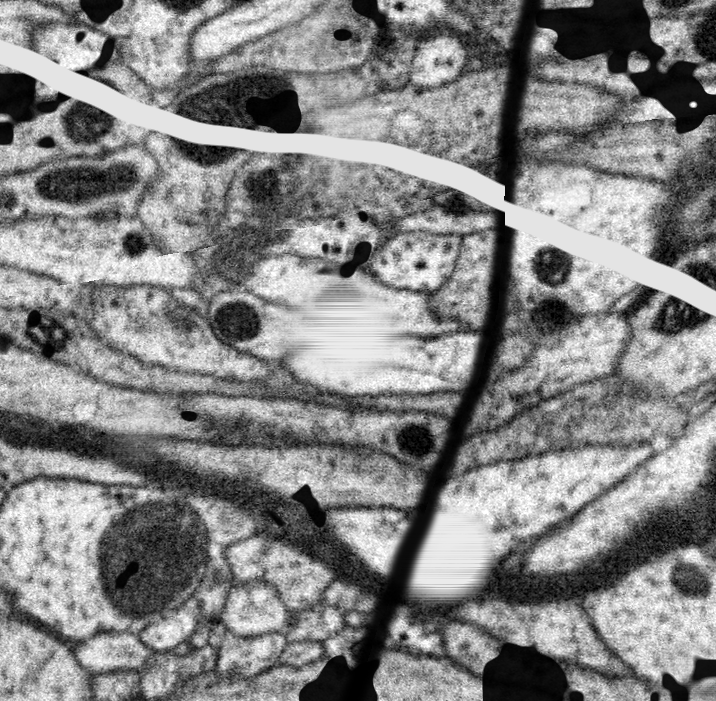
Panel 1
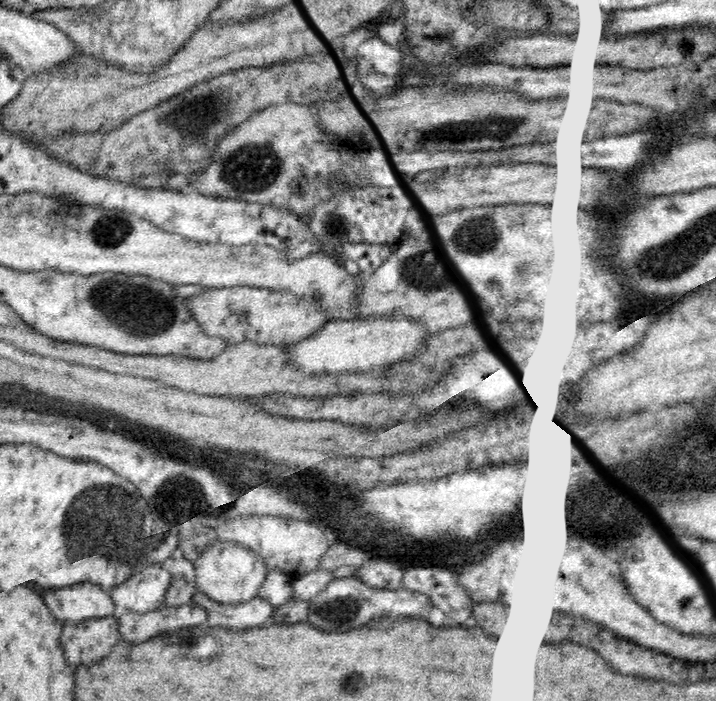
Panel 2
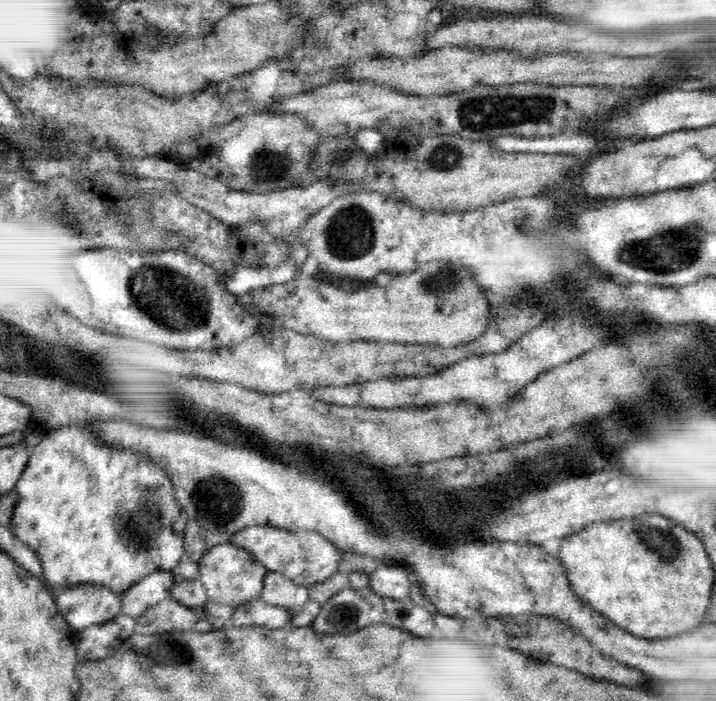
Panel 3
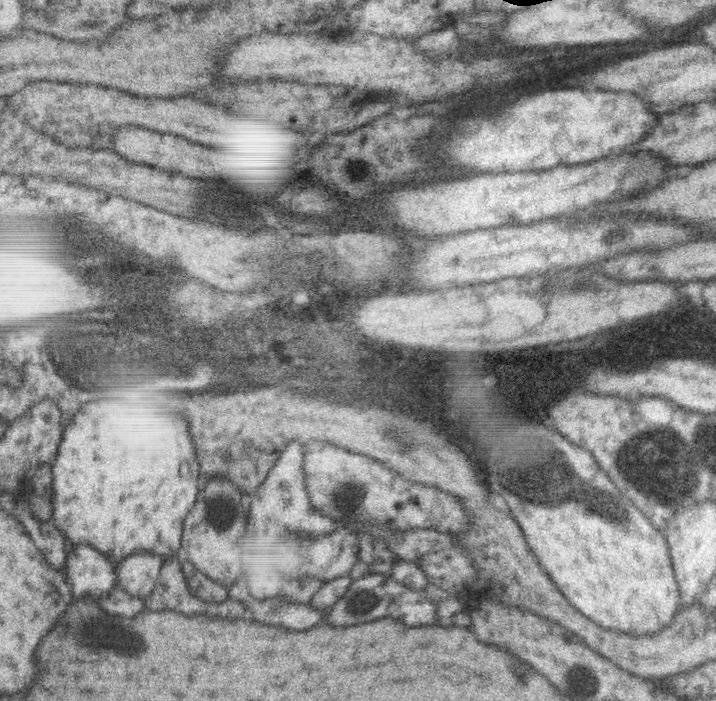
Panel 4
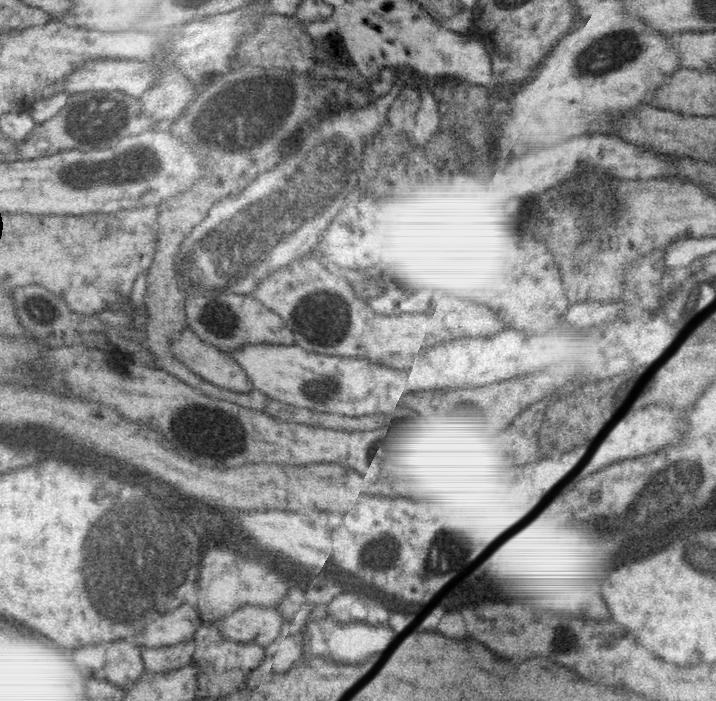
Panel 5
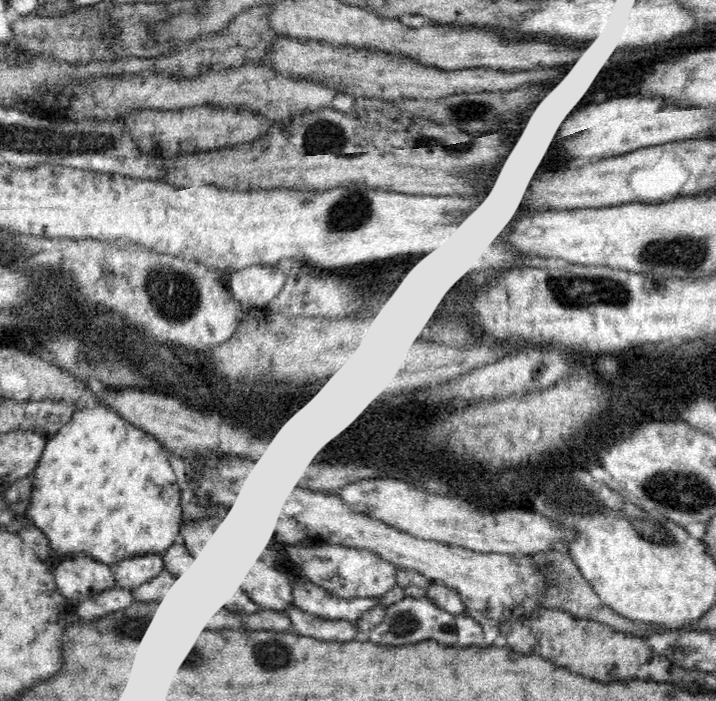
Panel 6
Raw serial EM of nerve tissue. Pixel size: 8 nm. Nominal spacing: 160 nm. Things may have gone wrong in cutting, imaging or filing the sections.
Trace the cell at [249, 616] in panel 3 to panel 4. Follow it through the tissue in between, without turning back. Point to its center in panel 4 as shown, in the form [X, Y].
[278, 612]

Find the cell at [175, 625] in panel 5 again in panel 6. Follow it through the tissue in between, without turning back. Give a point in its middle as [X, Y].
[136, 571]

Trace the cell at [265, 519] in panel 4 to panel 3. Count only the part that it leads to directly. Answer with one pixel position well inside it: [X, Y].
[279, 591]

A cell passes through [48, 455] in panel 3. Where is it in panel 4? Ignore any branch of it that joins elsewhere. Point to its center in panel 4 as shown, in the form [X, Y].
[125, 478]

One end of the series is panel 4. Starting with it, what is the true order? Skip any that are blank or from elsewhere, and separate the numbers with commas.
4, 6, 3, 2, 1, 5

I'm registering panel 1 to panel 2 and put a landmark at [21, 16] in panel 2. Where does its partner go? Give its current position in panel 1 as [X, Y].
[32, 8]

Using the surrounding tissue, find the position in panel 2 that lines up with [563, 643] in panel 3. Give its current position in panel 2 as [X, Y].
[603, 629]

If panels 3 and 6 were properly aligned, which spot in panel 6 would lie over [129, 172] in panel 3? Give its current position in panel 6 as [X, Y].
[116, 162]

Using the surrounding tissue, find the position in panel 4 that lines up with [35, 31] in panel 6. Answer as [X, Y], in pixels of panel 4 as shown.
[56, 44]

